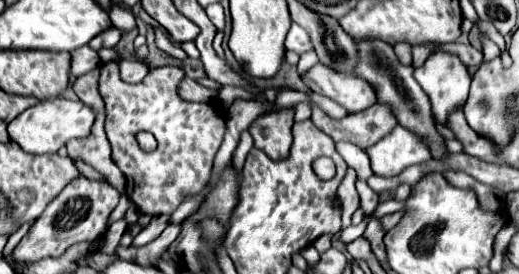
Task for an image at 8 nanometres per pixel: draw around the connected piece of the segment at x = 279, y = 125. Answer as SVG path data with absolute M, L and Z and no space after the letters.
M281 108L261 114L249 128L255 148L263 150L269 158L287 158L291 150L293 108Z

